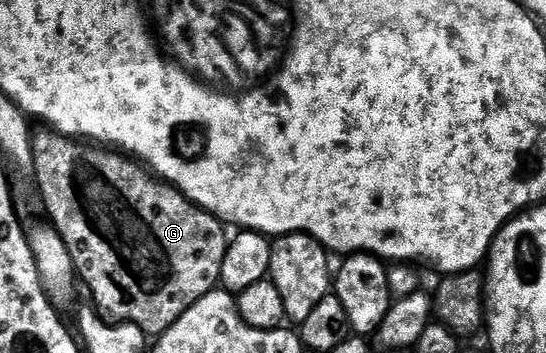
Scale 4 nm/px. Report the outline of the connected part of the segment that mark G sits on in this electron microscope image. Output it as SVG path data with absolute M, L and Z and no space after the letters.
M57 131L45 132L35 132L32 137L34 177L38 180L39 191L42 192L42 201L46 204L47 211L50 212L51 218L49 217L49 220L64 239L64 243L74 260L74 267L81 284L85 288L86 285L90 288L90 293L94 296L93 304L103 314L109 315L108 313L111 313L114 317L110 317L117 319L119 322L130 322L138 325L147 335L167 333L193 305L200 299L204 299L204 295L208 295L219 288L228 246L228 236L226 237L225 233L227 230L224 228L223 222L219 221L217 217L213 217L211 213L205 213L204 210L193 205L184 193L174 188L173 185L159 179L145 164L139 163L125 152L115 151L110 147L95 147L85 140L67 137Z

